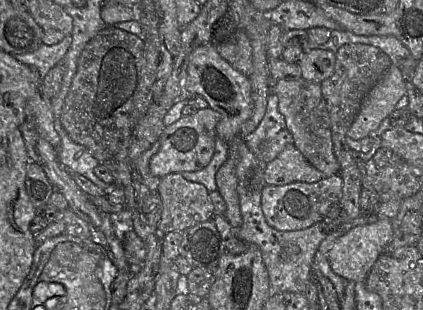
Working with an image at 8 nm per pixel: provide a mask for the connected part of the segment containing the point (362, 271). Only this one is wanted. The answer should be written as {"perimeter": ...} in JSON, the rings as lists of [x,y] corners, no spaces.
{"perimeter":[[[388,218],[354,227],[335,241],[328,252],[329,264],[337,275],[348,281],[365,281],[393,236],[392,222]]]}

